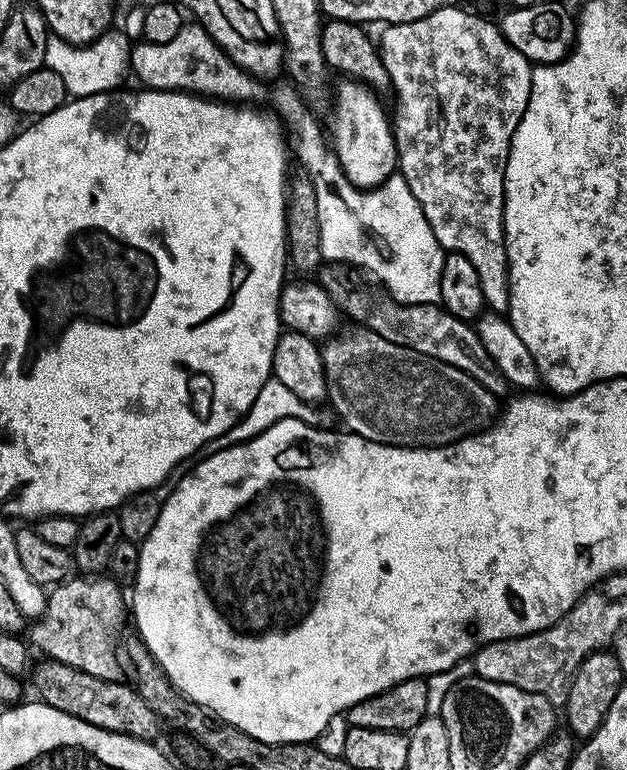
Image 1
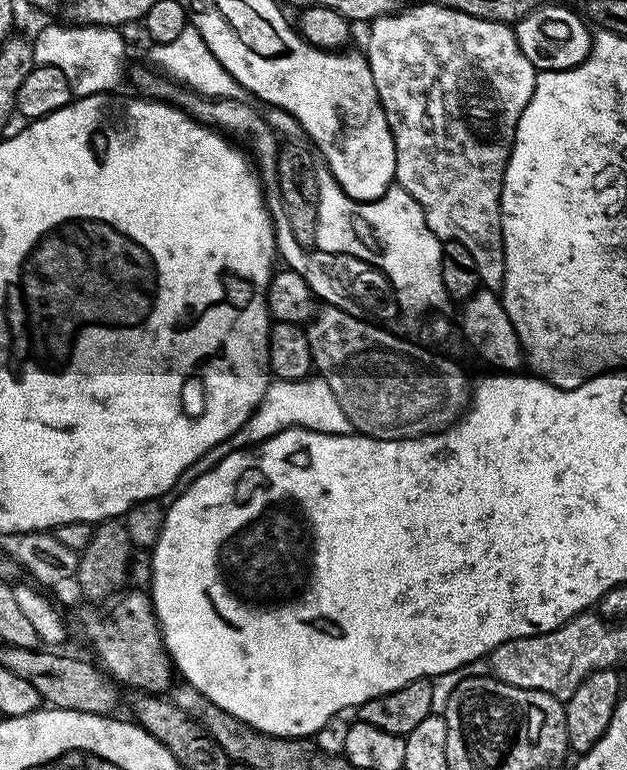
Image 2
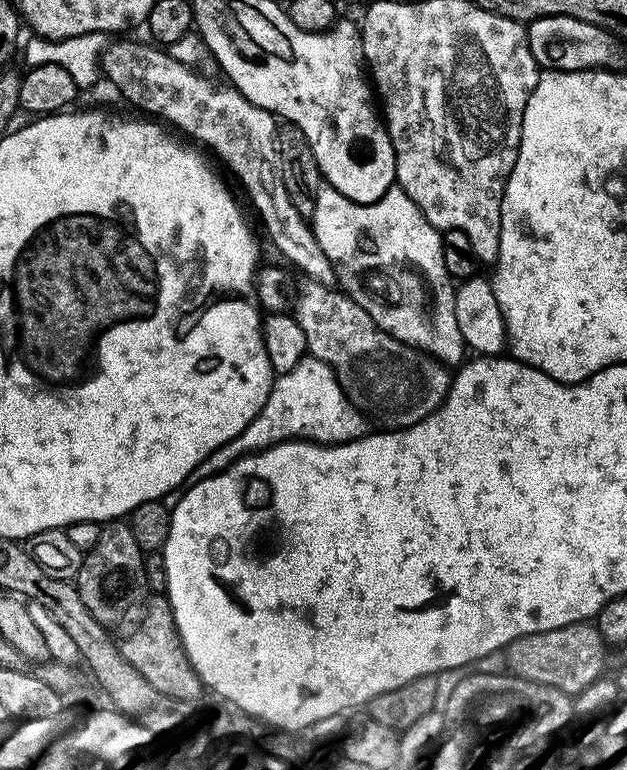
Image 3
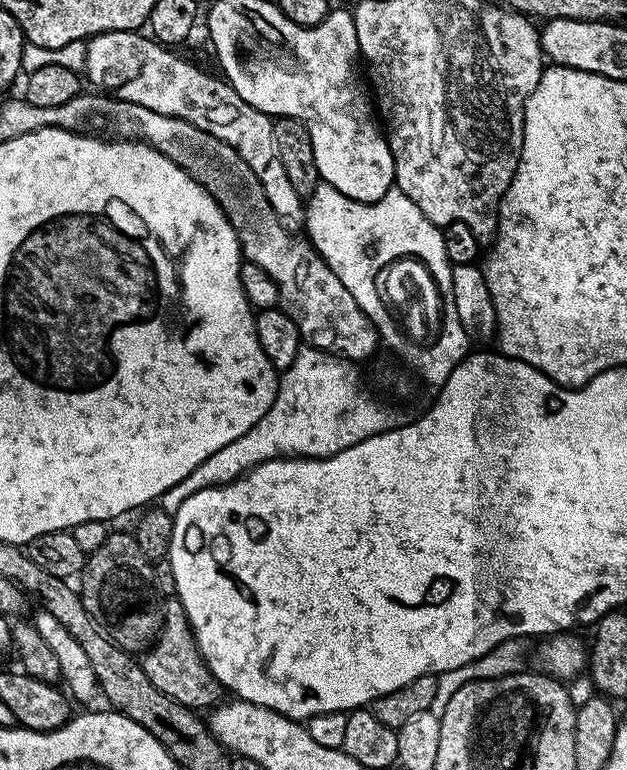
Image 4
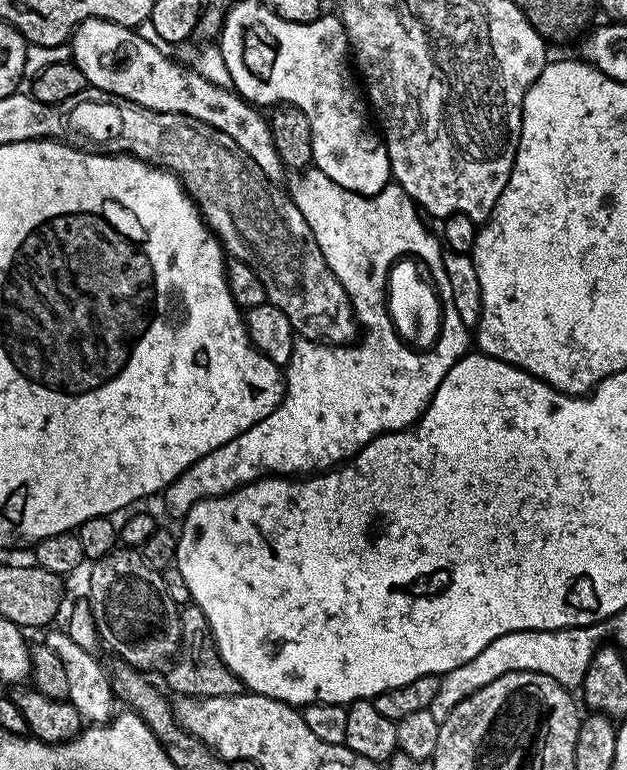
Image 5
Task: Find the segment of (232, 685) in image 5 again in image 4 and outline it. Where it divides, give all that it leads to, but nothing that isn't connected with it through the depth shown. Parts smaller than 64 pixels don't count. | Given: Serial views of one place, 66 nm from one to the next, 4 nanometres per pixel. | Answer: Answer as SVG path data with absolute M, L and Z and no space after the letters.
M172 598L165 604L168 605L163 605L162 608L160 634L142 656L146 678L150 678L150 682L154 682L158 690L162 690L162 694L166 694L182 706L193 710L211 709L221 703L220 683L200 659L200 647L196 645L196 635L192 632L192 626L188 622L188 616L184 613L184 607L180 605L180 601Z

